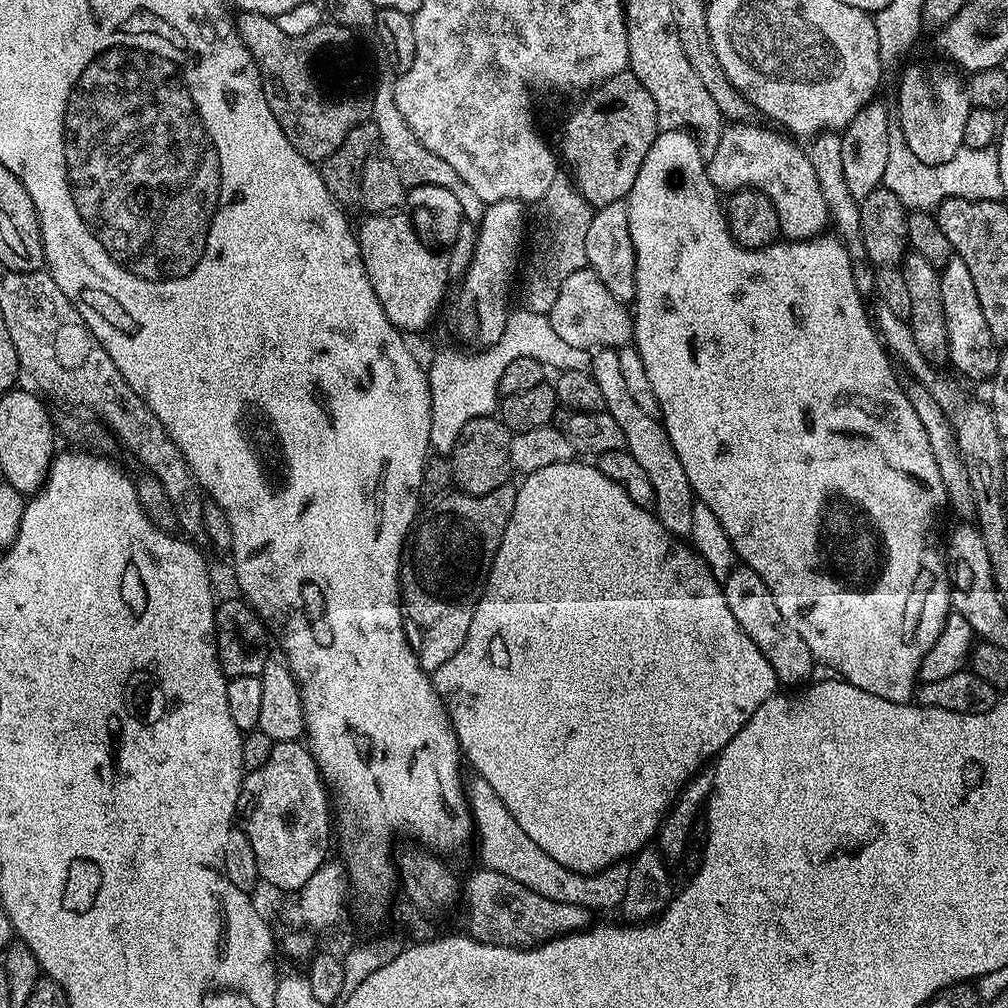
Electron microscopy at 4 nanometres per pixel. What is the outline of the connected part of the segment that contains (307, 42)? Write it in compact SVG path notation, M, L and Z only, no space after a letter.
M240 12L235 17L236 29L242 42L250 50L254 62L262 78L262 90L266 94L266 102L270 106L270 114L278 118L278 126L282 126L282 134L302 154L302 158L313 162L322 162L342 146L346 134L354 130L354 126L365 123L372 115L373 85L368 84L368 72L364 69L364 60L356 53L352 45L353 33L343 24L322 22L310 34L291 36L278 30L275 19L271 16Z

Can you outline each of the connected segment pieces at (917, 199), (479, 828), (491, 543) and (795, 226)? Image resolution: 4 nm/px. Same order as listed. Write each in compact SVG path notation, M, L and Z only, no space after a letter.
M899 126L889 127L890 155L886 157L883 187L889 188L909 210L935 210L943 200L1000 200L1002 177L998 174L998 154L995 147L974 150L960 148L945 164L924 164L906 146L906 138Z
M473 775L467 781L466 791L468 805L472 811L475 843L480 843L480 864L494 870L498 874L506 874L506 878L514 878L514 882L522 882L530 890L542 894L558 902L580 904L583 908L619 909L626 898L626 885L630 879L630 863L628 860L619 860L601 872L575 872L550 858L538 842L526 835L526 830L514 822L510 810L502 806L502 798L494 794L494 786L486 782L481 776Z
M509 482L481 496L470 496L459 490L433 499L432 504L419 513L414 530L409 532L404 541L404 550L400 554L400 603L404 615L419 626L433 624L446 610L463 604L475 605L484 586L496 557L498 546L502 542L502 534L506 534L506 526L510 522L510 514L514 514L517 485Z
M760 122L729 123L718 138L718 150L707 157L708 177L724 194L739 188L757 188L766 193L770 202L774 202L774 210L778 210L781 237L788 242L812 240L830 224L826 198L822 198L822 186L818 186L818 174L814 174L814 166L810 166L807 151L799 148L791 135L767 127L763 128Z

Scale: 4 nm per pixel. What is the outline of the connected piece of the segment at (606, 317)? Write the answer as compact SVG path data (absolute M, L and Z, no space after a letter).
M585 266L582 270L578 270L574 274L570 274L570 278L566 278L566 282L562 282L561 289L557 292L557 298L554 301L553 308L548 312L547 318L550 326L554 326L555 333L558 338L562 338L562 342L566 342L566 346L578 346L579 348L587 348L595 350L598 348L614 348L621 349L632 340L632 321L630 315L621 301L614 298L614 294L610 294L610 290L606 290L606 286L602 286L600 279L592 272L592 269Z

